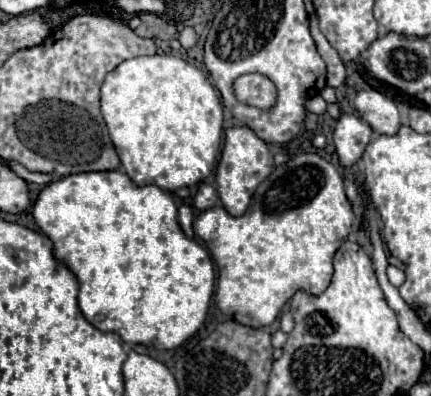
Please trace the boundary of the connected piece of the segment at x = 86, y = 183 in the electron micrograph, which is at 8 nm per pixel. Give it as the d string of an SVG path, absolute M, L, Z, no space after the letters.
M120 170L72 174L72 176L66 176L62 180L56 180L52 184L48 184L40 192L40 196L38 196L36 204L34 204L34 220L40 226L40 230L54 242L56 258L66 262L68 268L76 274L76 278L80 282L78 306L80 306L82 314L86 316L86 320L92 326L96 326L98 330L102 330L102 332L116 332L128 344L141 344L156 348L156 350L174 350L174 348L178 348L184 340L194 336L204 326L204 320L206 320L206 314L208 314L208 306L210 306L210 300L212 300L212 292L214 292L214 264L212 264L212 258L210 258L208 250L202 248L196 240L186 238L186 234L182 232L182 228L178 224L176 202L174 202L174 196L170 192L164 192L164 190L160 190L154 184L140 188L140 186L136 186L128 178L128 174L124 174Z

